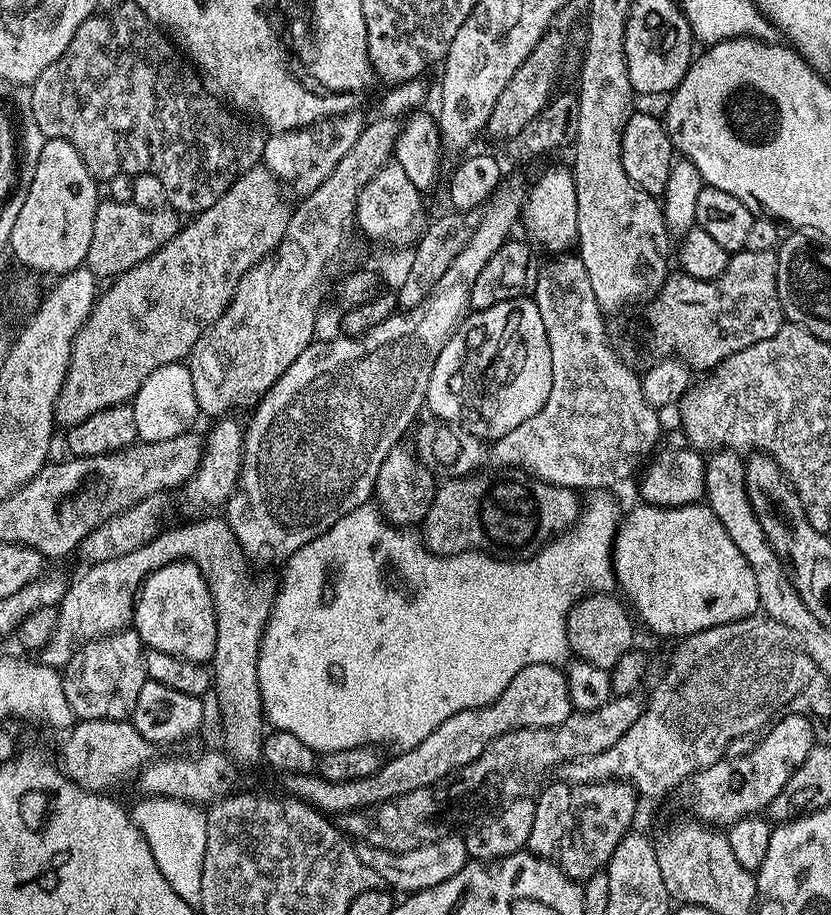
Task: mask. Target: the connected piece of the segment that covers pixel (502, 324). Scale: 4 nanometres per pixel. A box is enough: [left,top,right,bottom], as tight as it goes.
[426,299,551,442]

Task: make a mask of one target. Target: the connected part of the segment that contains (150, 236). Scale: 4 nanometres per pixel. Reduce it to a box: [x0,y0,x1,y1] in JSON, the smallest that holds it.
[86,198,182,278]

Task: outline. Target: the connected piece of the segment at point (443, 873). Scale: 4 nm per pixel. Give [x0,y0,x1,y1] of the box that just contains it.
[356,834,470,894]

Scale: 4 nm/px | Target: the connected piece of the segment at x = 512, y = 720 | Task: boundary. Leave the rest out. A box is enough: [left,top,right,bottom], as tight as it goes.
[282,665,573,818]

